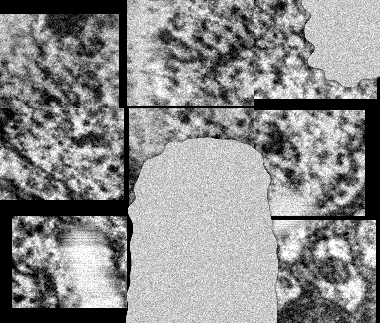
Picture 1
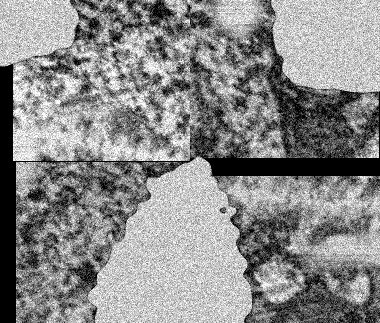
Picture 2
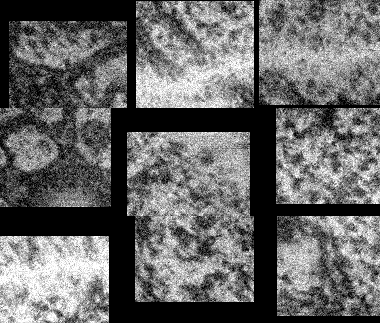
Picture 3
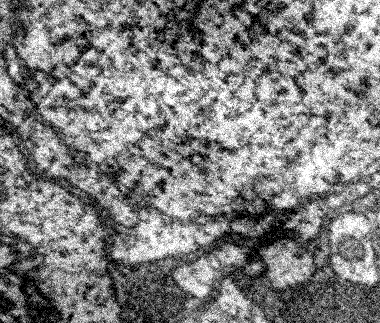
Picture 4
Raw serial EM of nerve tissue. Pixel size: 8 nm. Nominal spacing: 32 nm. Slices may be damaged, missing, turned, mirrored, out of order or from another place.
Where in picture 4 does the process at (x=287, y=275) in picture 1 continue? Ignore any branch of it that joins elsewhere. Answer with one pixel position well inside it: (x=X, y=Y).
(x=288, y=264)

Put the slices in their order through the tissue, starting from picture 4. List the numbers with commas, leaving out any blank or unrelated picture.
4, 3, 2, 1

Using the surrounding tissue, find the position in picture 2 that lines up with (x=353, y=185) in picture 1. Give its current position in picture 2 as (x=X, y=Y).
(x=356, y=185)

